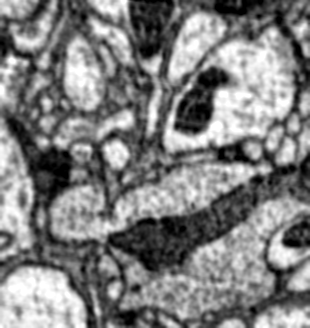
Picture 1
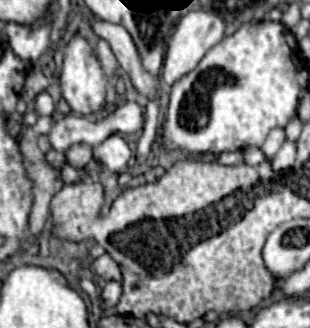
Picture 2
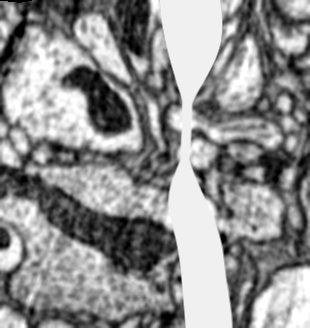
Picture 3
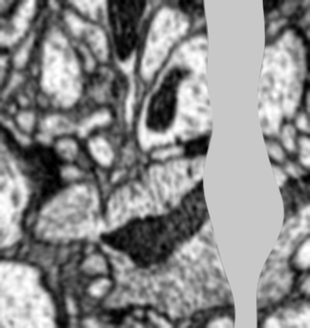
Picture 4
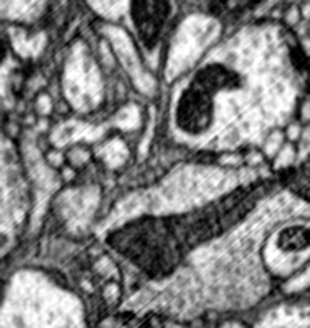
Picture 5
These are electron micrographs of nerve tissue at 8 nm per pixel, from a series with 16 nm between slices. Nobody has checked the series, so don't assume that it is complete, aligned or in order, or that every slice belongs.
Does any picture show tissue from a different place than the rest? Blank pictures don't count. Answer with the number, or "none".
none

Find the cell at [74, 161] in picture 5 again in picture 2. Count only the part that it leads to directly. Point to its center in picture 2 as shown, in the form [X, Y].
[78, 156]

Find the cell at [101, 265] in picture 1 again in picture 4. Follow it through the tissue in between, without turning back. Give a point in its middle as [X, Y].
[95, 265]

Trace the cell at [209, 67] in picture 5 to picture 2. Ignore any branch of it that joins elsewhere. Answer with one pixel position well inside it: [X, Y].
[248, 83]

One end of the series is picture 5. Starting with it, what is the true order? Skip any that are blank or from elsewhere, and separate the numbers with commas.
5, 2, 3, 1, 4

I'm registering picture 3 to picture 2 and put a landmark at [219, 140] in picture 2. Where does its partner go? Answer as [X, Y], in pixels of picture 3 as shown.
[79, 140]

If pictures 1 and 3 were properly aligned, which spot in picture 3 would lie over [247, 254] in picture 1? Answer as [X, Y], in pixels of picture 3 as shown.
[41, 255]

